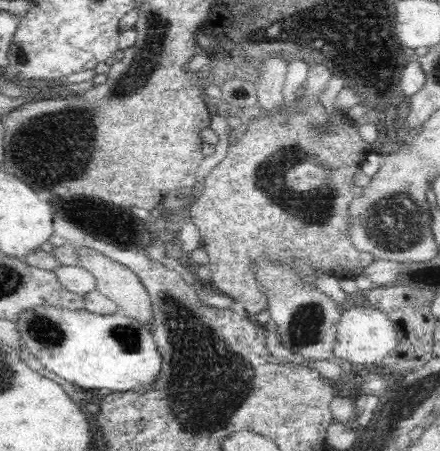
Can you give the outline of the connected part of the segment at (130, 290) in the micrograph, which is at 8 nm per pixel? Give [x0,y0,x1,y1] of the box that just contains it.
[79,246,154,325]

